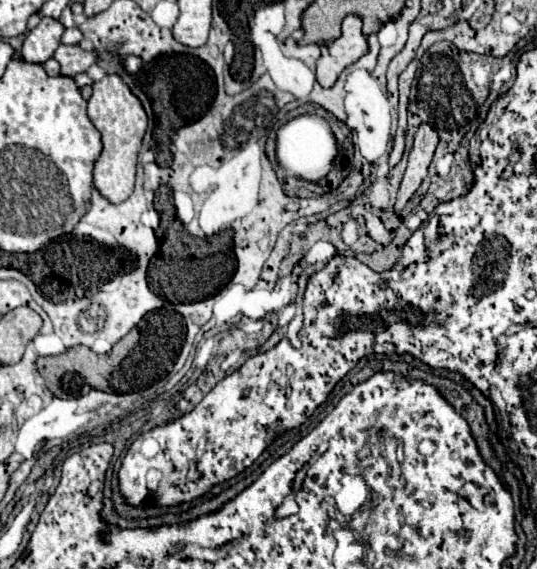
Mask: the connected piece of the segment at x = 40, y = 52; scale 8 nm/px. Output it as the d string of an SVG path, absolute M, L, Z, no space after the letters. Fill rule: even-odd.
M41 18L39 26L35 26L25 34L25 42L19 50L21 58L31 64L43 64L53 56L53 52L61 44L63 30L65 28L59 24L59 20Z

